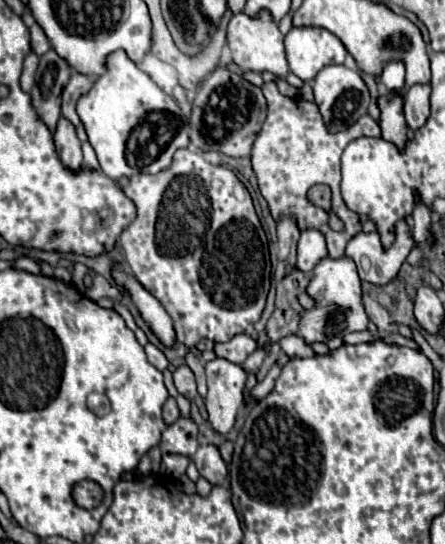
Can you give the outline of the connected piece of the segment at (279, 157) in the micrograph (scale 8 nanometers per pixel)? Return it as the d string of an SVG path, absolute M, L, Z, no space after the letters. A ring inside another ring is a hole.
M275 82L263 84L263 92L269 102L267 120L265 120L265 124L253 144L253 150L251 150L253 170L259 180L259 190L261 190L263 198L269 202L275 220L277 220L277 216L281 216L281 212L285 212L285 208L293 208L293 212L297 212L297 220L301 220L301 228L321 228L321 232L325 232L329 256L337 258L345 252L347 242L357 232L361 232L359 214L355 214L353 210L347 208L347 204L343 202L341 192L339 192L341 154L351 140L357 140L361 136L381 138L381 128L369 114L365 114L347 130L333 134L325 126L317 104L307 102L301 96L287 98L287 96L279 94ZM315 184L327 184L331 188L331 212L343 222L341 232L331 230L327 210L313 206L307 200L307 190Z

